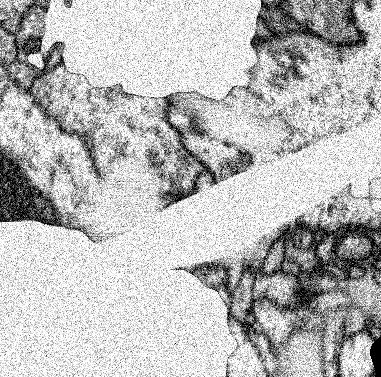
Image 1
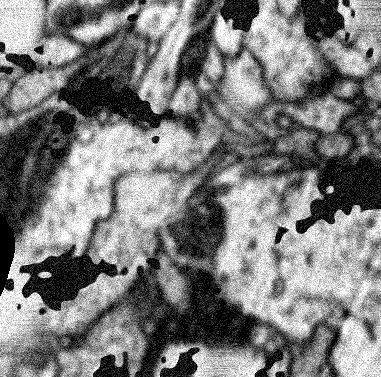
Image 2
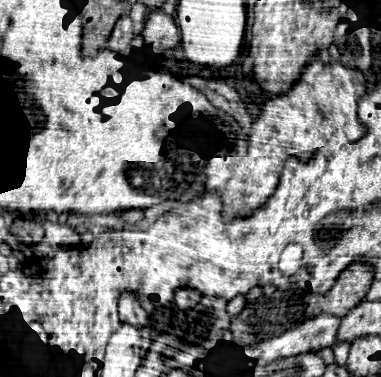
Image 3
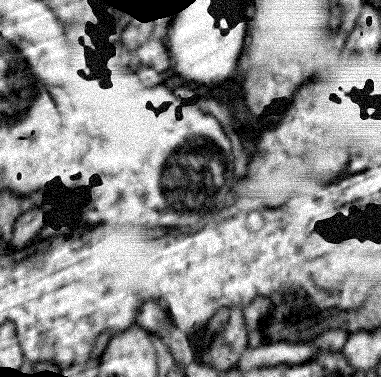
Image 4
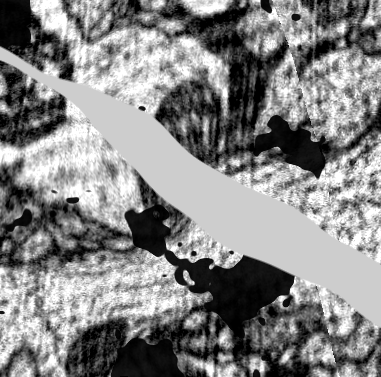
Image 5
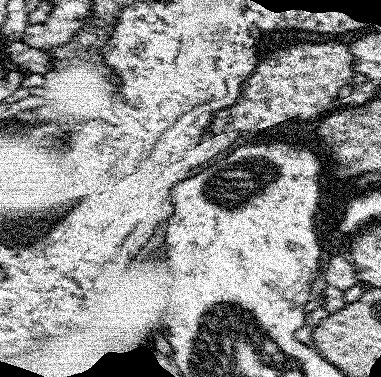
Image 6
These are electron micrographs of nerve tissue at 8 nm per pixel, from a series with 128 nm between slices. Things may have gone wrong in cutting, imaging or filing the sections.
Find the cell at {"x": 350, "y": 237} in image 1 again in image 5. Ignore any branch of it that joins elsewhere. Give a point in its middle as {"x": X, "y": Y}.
{"x": 40, "y": 245}

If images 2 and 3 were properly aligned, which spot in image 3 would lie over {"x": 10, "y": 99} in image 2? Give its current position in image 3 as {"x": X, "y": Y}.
{"x": 362, "y": 278}

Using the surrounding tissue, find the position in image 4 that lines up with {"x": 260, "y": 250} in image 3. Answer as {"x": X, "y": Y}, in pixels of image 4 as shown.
{"x": 275, "y": 250}

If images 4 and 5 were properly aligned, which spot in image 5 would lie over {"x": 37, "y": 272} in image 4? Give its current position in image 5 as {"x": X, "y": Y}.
{"x": 47, "y": 285}

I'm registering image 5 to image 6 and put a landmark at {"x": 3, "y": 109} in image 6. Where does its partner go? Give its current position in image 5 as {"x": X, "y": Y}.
{"x": 184, "y": 364}

